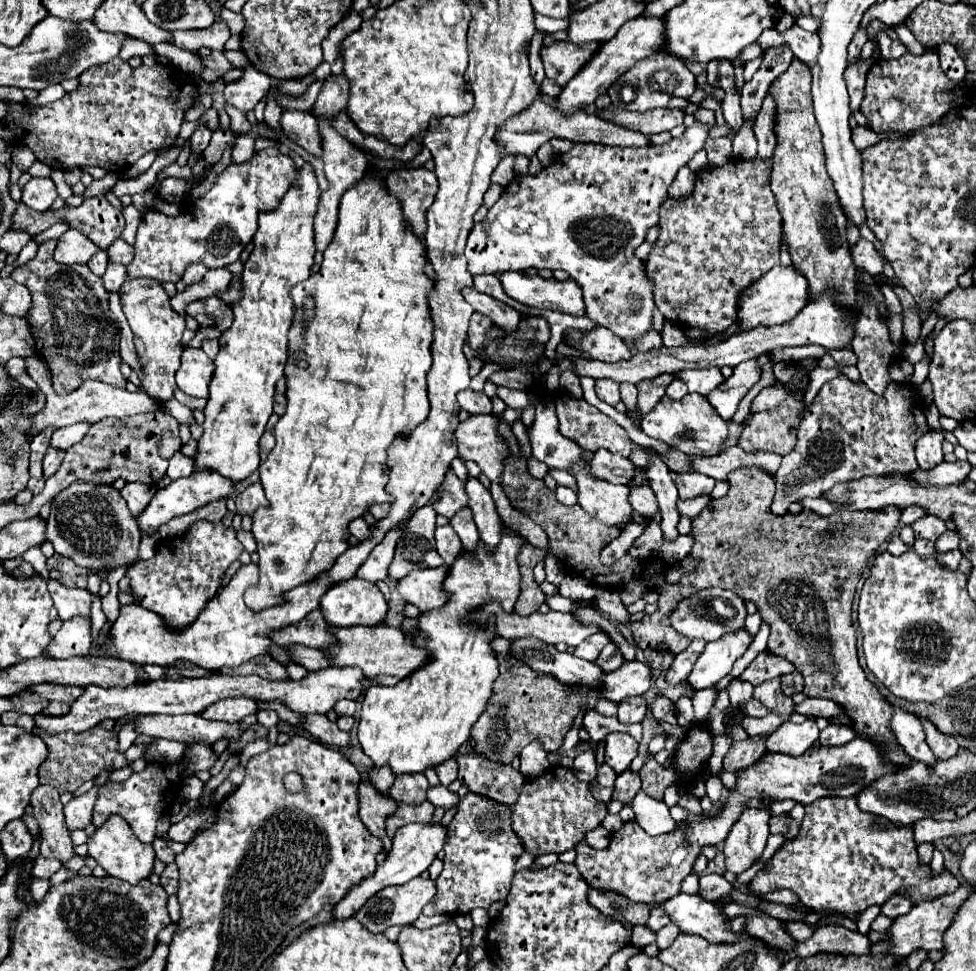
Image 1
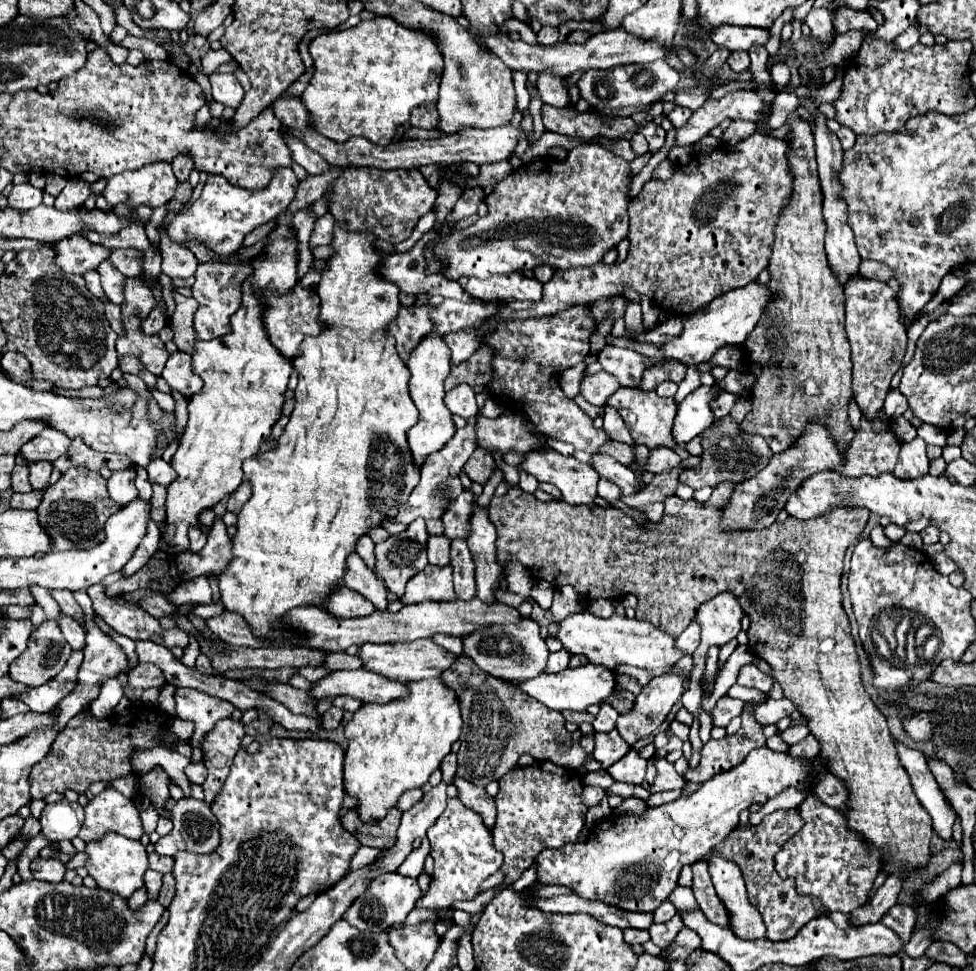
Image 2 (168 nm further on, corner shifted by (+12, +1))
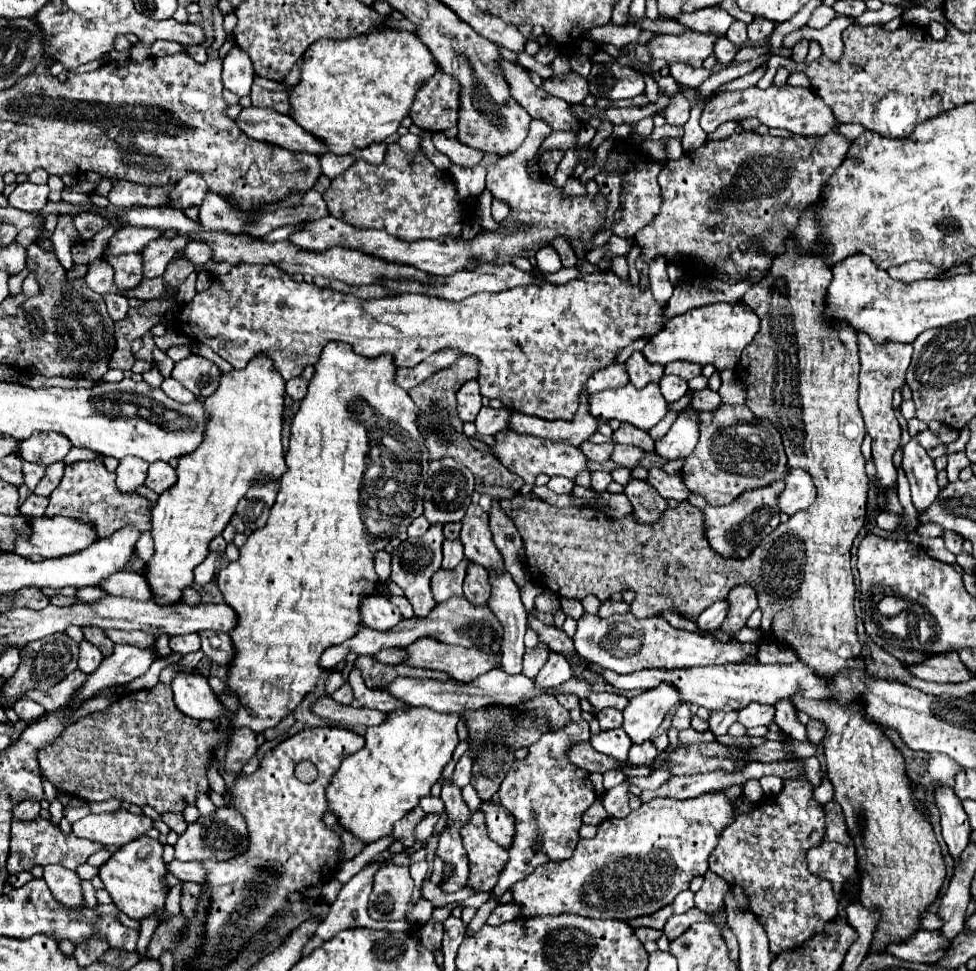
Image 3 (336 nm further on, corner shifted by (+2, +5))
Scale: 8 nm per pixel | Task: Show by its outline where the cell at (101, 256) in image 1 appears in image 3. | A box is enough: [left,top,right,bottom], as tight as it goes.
[104,293,128,321]

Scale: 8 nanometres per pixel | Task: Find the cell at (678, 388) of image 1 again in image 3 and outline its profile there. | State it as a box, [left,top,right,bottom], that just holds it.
[660,375,688,403]

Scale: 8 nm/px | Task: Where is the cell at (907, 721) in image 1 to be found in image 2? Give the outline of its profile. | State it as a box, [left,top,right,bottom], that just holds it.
[896,745,956,841]

